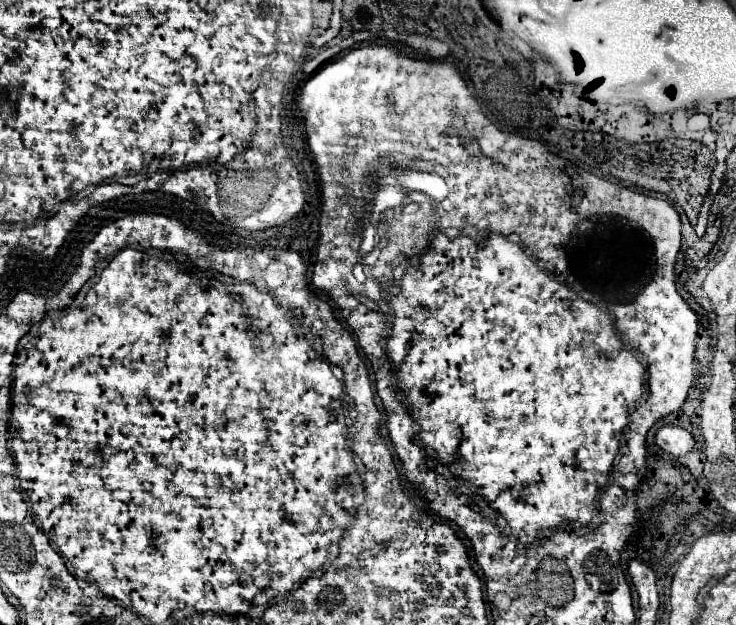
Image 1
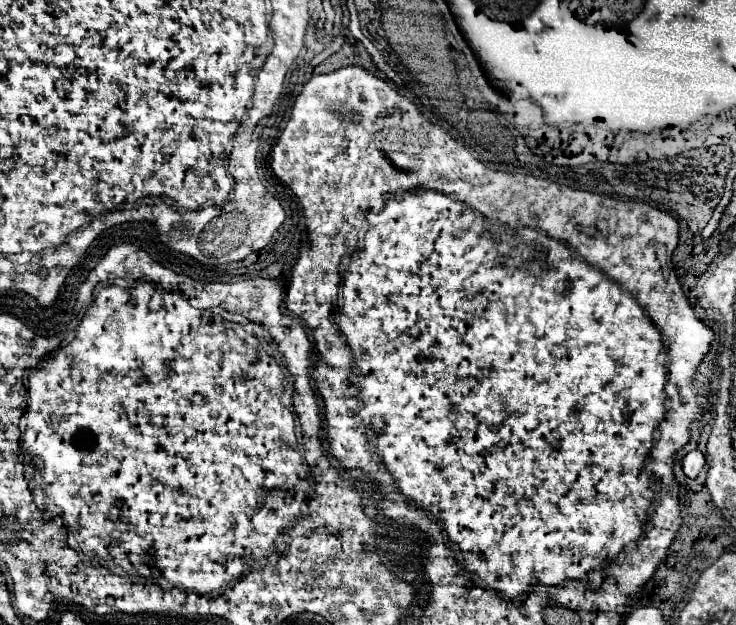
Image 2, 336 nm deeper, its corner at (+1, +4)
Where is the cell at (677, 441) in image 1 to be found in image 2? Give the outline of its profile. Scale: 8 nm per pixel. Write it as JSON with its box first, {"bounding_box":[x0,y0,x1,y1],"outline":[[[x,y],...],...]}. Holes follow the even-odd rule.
{"bounding_box":[682,451,704,479],"outline":[[[690,451],[684,459],[682,459],[682,469],[684,469],[684,473],[690,477],[690,479],[696,479],[698,477],[698,473],[700,473],[700,469],[704,467],[704,455],[700,453],[700,451]]]}

